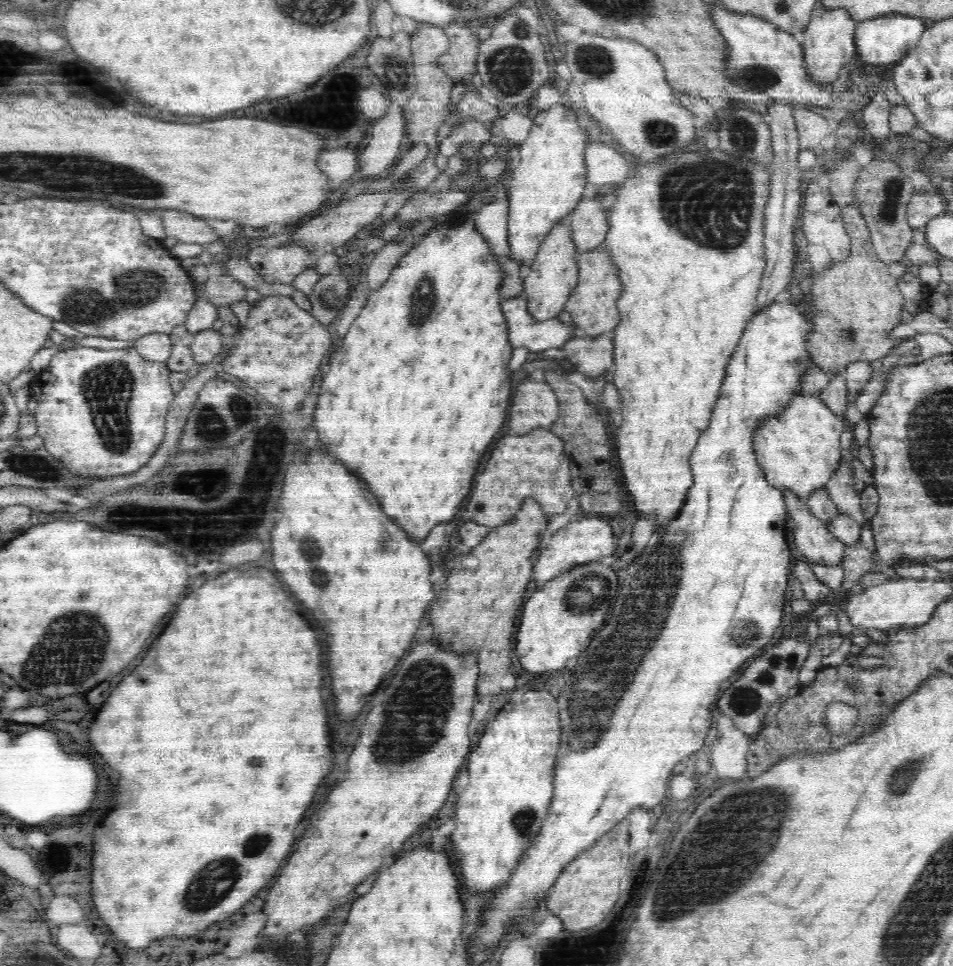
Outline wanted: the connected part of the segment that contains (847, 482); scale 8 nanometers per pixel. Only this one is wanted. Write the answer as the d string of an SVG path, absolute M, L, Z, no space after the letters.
M841 465L838 473L828 484L828 497L832 504L836 506L836 512L840 516L852 518L858 525L862 526L867 519L862 513L861 494L854 490L854 481L850 477L850 470L845 465Z

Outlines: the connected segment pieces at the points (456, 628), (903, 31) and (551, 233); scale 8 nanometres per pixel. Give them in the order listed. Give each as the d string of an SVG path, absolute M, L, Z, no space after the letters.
M530 496L521 499L506 524L492 528L476 548L454 558L454 564L448 562L446 586L430 607L434 632L440 634L444 642L452 642L452 646L472 646L472 642L476 642L476 646L480 646L478 696L500 693L504 676L510 674L518 610L524 604L526 588L533 580L535 564L546 542L549 523L546 507Z
M888 15L868 21L860 21L854 29L855 56L861 64L886 65L892 67L912 50L920 40L927 23L907 15Z
M564 216L558 218L548 230L548 234L545 234L532 258L532 264L529 265L530 272L523 280L528 309L536 318L552 318L553 315L558 315L565 308L571 290L579 281L577 258L580 252L575 243L574 230L564 224L564 219Z

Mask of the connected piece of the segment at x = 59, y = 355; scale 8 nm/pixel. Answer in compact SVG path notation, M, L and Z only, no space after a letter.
M90 346L72 347L70 350L62 350L56 352L50 360L50 364L46 370L37 374L35 382L31 384L31 396L35 398L38 405L33 416L36 419L37 433L44 439L45 449L60 459L72 472L79 472L80 474L98 474L98 476L114 476L114 474L126 474L138 468L142 468L148 458L152 456L152 452L162 438L164 438L165 418L168 410L168 404L174 398L175 390L171 387L169 382L172 371L167 367L167 362L151 362L143 358L134 347L116 348L116 350L100 350L100 348L92 348Z

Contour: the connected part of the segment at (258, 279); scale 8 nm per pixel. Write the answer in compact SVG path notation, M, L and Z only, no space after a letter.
M230 258L225 264L218 265L221 271L232 275L236 280L242 284L254 288L264 297L290 297L295 288L291 284L268 284L257 272L249 265L245 258Z

